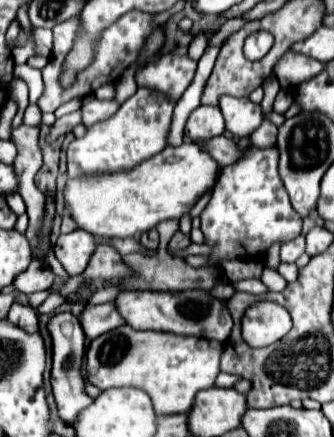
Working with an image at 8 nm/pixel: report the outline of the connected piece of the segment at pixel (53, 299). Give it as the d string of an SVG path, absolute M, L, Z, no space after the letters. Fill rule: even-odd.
M51 294L51 296L39 306L39 314L55 314L55 312L61 308L63 302L65 302L63 296L59 296L59 294Z

